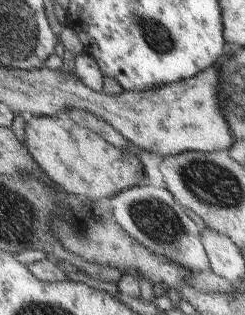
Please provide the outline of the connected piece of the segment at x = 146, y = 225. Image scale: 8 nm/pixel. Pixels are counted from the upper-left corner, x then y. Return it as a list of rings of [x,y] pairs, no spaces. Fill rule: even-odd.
[[[144,183],[122,190],[120,194],[108,198],[108,203],[115,222],[151,252],[179,263],[190,272],[208,271],[209,263],[201,242],[200,227],[186,215],[185,208],[168,190]]]

